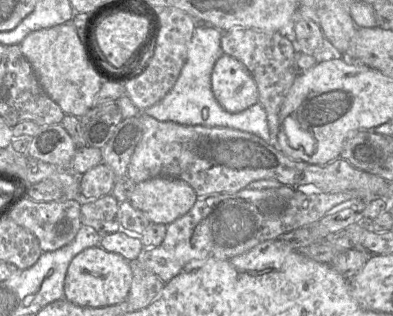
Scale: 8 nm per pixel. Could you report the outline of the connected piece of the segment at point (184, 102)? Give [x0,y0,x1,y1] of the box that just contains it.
[145,23,270,142]

